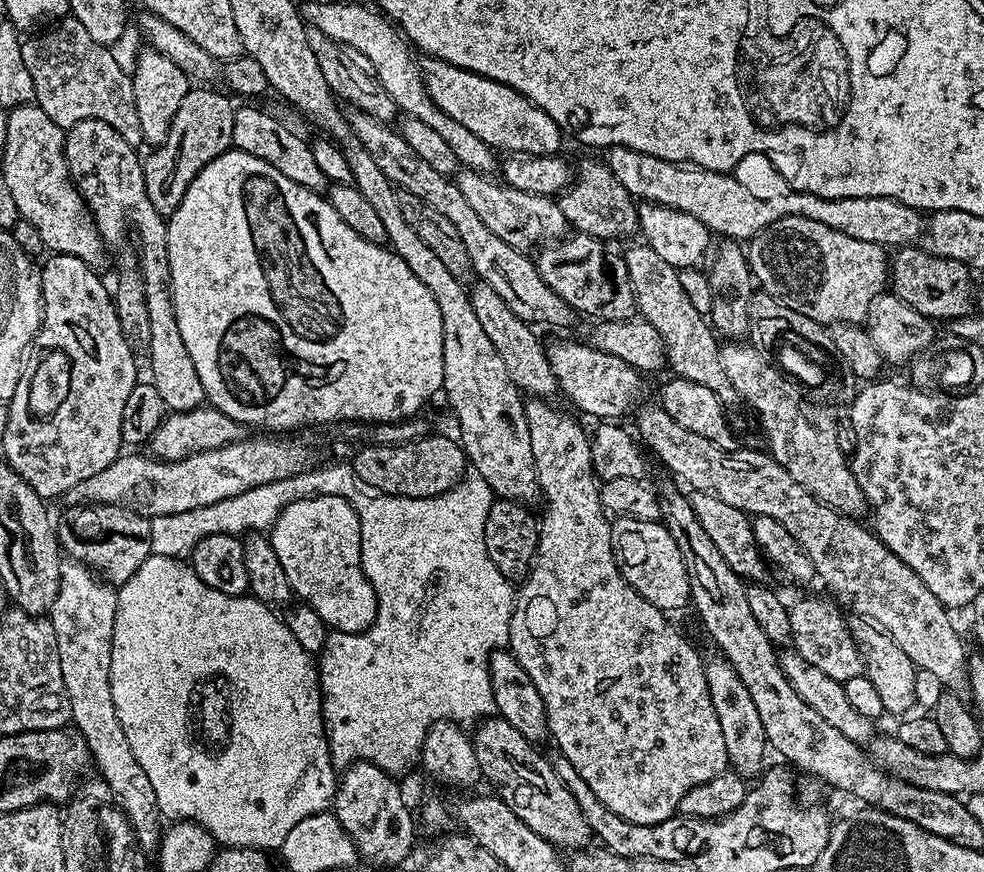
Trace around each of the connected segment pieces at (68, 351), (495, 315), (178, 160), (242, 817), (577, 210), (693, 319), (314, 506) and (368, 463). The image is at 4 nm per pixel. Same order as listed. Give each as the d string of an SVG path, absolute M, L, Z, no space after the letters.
M52 254L47 257L44 269L38 272L38 300L42 305L42 315L38 321L36 334L56 332L56 326L64 326L68 322L68 336L72 342L64 342L64 360L68 366L68 382L66 394L68 402L64 408L46 422L26 422L24 416L24 398L18 391L14 401L14 410L8 410L6 434L2 437L4 456L8 467L15 470L22 479L42 498L66 494L76 484L86 478L98 474L110 462L114 462L122 452L123 411L127 398L138 383L136 376L136 360L132 357L133 345L124 336L119 326L119 318L110 288L96 277L97 269L91 264L82 262L77 256L61 256Z
M480 282L477 283L477 287L469 291L469 298L471 300L471 308L474 310L474 314L478 319L479 324L482 327L482 331L486 334L486 338L490 340L494 345L494 350L498 352L499 358L506 362L506 372L510 375L511 381L517 386L518 389L523 391L530 391L530 394L538 396L546 396L551 388L555 387L555 371L552 370L548 360L546 350L542 348L538 342L537 336L531 325L527 321L519 319L508 306L506 302L502 301L501 296L494 291L488 284Z
M193 87L182 98L172 119L171 131L176 140L176 157L172 160L172 173L167 173L167 187L183 193L190 186L194 177L223 152L232 148L232 113L231 104L220 92L211 92L208 88Z
M153 556L146 558L146 562L142 562L142 566L138 566L138 570L126 583L119 585L116 593L116 613L114 614L113 638L112 638L112 661L110 662L110 690L114 698L114 710L118 714L118 722L122 726L122 730L126 734L126 742L130 742L130 749L133 750L134 758L138 760L138 765L146 770L146 775L150 778L150 785L154 786L155 797L157 798L157 806L161 817L165 821L192 821L207 828L209 834L220 846L229 846L233 848L255 848L257 850L280 850L283 846L283 840L286 834L295 825L306 818L308 815L316 815L319 812L329 811L330 805L336 799L336 790L338 787L338 772L332 766L332 755L328 753L328 738L324 734L324 715L320 713L320 674L317 665L314 663L313 657L302 646L302 642L298 642L298 638L294 638L294 634L288 629L287 624L279 615L275 616L273 609L269 605L263 604L262 601L256 599L251 594L243 596L231 596L230 594L222 594L222 590L214 590L214 586L206 586L206 582L202 582L192 571L191 567L183 559L174 556Z
M607 163L584 164L580 168L580 177L559 197L560 212L576 227L577 233L592 236L601 242L616 240L619 236L628 236L638 228L638 204L628 193L626 186L614 178Z
M645 244L629 250L626 256L626 266L628 268L628 276L630 278L630 288L633 292L635 305L639 315L649 324L658 330L663 338L666 347L667 367L671 369L672 374L677 379L698 382L712 391L719 391L719 386L725 383L724 371L720 359L720 344L717 344L706 318L702 318L701 309L689 298L684 290L680 280L679 271L666 263L662 258L655 254L654 250Z
M302 496L281 509L270 529L274 554L278 554L282 570L286 570L293 593L309 604L329 629L339 632L362 632L376 617L376 595L360 571L360 538L357 529L348 525L348 516L350 520L352 515L352 505L340 496Z
M429 434L409 444L372 442L350 460L357 480L365 489L385 496L430 498L456 487L466 475L464 449L455 439Z

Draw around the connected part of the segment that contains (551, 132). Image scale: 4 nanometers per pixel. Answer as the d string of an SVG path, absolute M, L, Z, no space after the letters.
M425 55L423 59L419 61L420 75L433 103L454 118L455 122L461 123L469 137L481 140L489 149L504 147L509 148L507 151L512 154L540 154L545 151L544 144L550 143L558 135L556 123L521 92L479 76L477 72L467 72L465 68L438 60L435 56Z

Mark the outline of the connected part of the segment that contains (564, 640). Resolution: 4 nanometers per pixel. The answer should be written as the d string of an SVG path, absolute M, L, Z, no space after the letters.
M583 431L572 432L572 440L568 440L568 452L564 452L564 444L560 444L560 456L552 456L552 452L548 452L548 444L540 444L540 452L536 452L533 456L536 460L536 482L542 496L548 499L548 513L545 514L544 520L539 521L538 524L538 539L536 541L536 554L532 562L531 569L526 579L519 585L518 591L514 596L514 603L512 606L512 617L510 618L510 630L508 631L508 644L510 651L515 656L516 661L526 670L526 674L530 674L530 678L534 682L534 686L538 690L538 694L544 703L544 709L548 715L548 732L550 736L556 739L555 747L558 751L570 762L570 766L574 766L574 770L578 770L578 774L582 778L582 782L586 786L590 786L590 790L598 798L598 802L602 802L609 812L613 812L615 816L620 817L621 820L628 820L631 824L657 824L669 818L679 809L680 800L687 794L694 786L698 786L702 782L710 782L710 778L720 775L725 771L729 765L729 758L726 750L726 743L723 741L722 728L719 725L718 714L715 713L714 706L711 705L710 694L707 690L707 678L705 676L705 661L700 661L700 656L675 632L674 629L668 625L669 617L665 615L659 608L655 608L650 602L643 600L624 580L624 575L620 572L620 567L616 564L616 558L612 551L612 524L609 517L602 511L600 503L600 491L598 487L597 477L592 471L589 453L586 451L586 436Z

